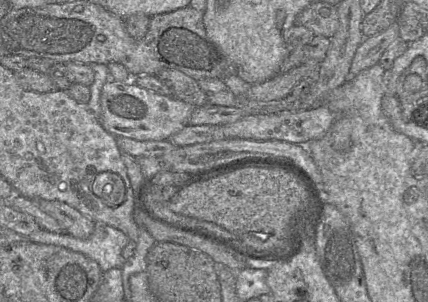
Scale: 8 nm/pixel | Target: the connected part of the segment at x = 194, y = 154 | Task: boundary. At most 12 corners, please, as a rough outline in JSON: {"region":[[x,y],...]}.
{"region":[[240,138],[136,157],[150,191],[161,172],[195,175],[248,156],[285,156],[317,184],[322,176],[305,146]]}

